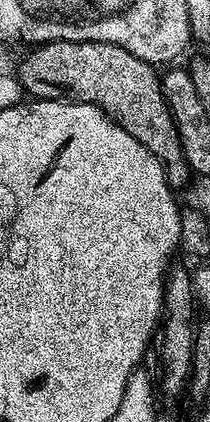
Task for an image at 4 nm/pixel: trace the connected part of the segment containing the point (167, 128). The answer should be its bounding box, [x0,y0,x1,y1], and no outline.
[16,41,192,188]

